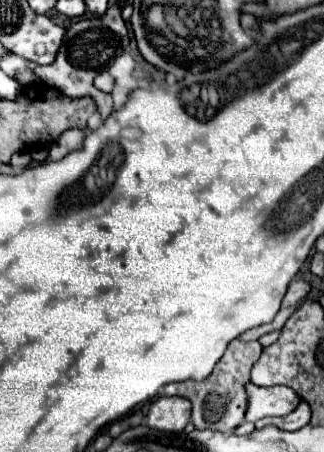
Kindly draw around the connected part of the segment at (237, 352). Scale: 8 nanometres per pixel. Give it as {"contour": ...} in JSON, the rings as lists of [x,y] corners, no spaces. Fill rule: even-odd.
{"contour":[[[233,340],[233,342],[229,342],[223,358],[217,362],[215,370],[205,380],[201,380],[201,382],[187,380],[187,382],[179,382],[179,384],[169,384],[161,390],[161,394],[187,398],[193,404],[191,422],[195,424],[195,428],[199,428],[199,430],[211,428],[211,430],[219,430],[219,432],[231,432],[245,418],[245,384],[249,382],[249,372],[253,368],[253,364],[259,360],[261,350],[263,348],[257,340],[255,342]]]}

